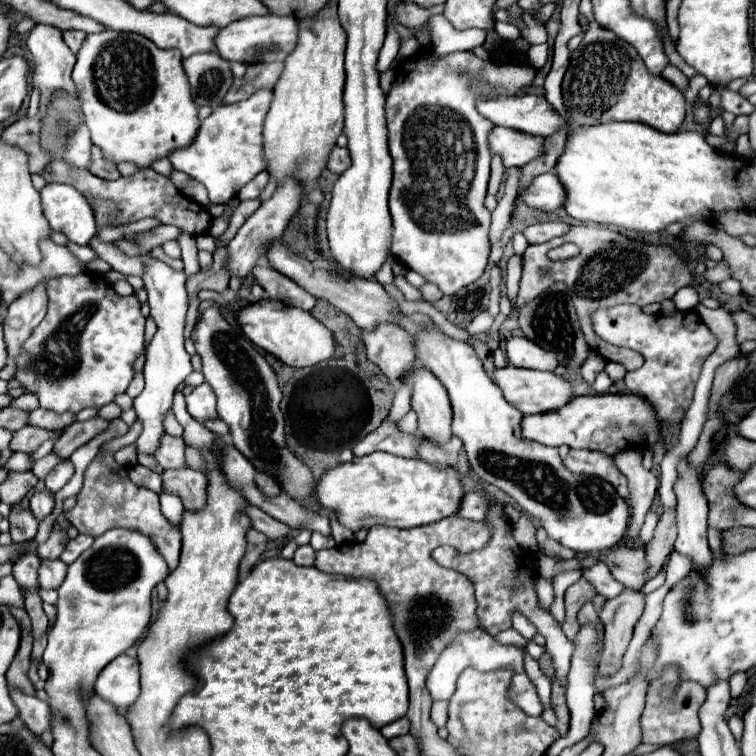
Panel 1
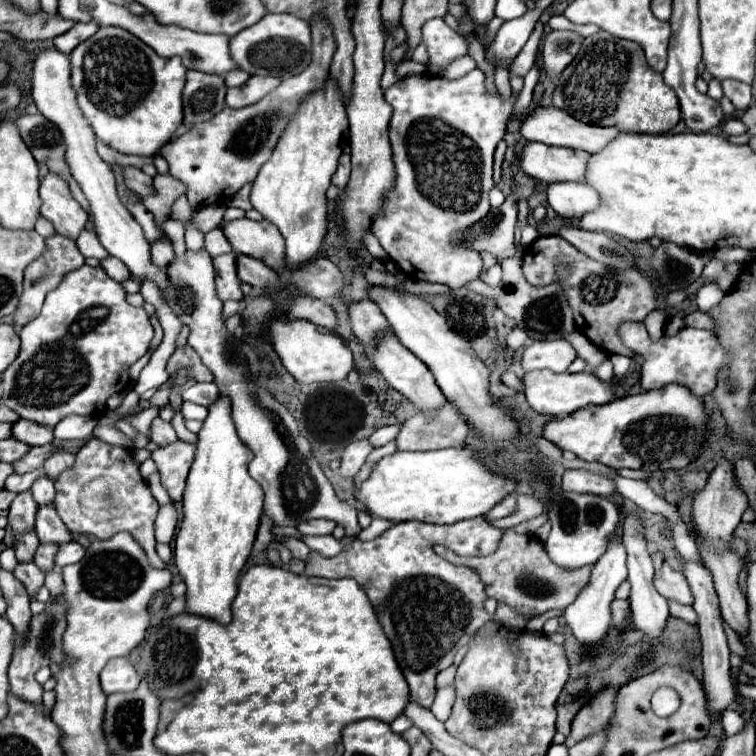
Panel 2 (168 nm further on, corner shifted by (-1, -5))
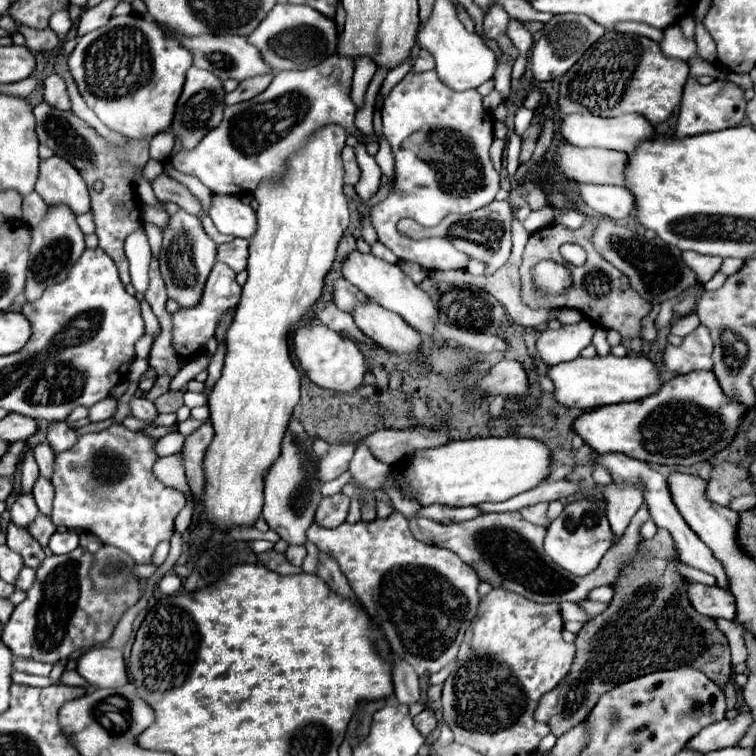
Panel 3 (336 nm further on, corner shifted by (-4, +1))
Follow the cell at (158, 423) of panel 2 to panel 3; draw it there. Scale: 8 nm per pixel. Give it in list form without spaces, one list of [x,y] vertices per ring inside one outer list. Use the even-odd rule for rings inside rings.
[[[144,397],[132,399],[132,401],[130,401],[130,407],[132,407],[132,415],[134,415],[136,419],[142,419],[142,421],[150,421],[150,423],[152,423],[152,421],[158,417],[158,411],[156,411],[154,403],[148,401],[148,399],[144,399]]]

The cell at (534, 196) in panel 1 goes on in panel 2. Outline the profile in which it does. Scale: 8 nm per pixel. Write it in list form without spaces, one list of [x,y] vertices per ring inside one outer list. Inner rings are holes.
[[[557,183],[549,185],[547,201],[559,217],[573,219],[595,211],[601,203],[601,197],[587,183]]]

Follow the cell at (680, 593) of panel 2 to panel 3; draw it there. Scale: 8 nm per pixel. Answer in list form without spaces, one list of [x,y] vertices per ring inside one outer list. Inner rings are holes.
[[[682,581],[686,585],[688,591],[688,599],[692,603],[692,607],[708,617],[724,617],[724,619],[732,619],[736,615],[736,605],[734,605],[734,597],[720,589],[720,587],[708,587],[696,581]]]

